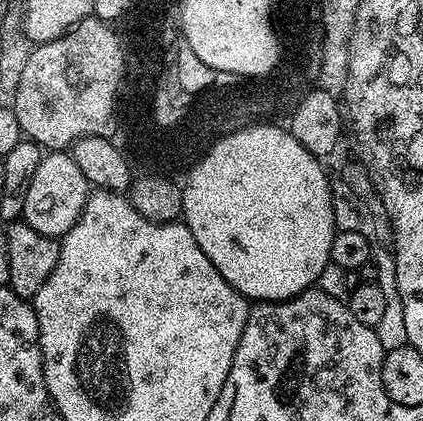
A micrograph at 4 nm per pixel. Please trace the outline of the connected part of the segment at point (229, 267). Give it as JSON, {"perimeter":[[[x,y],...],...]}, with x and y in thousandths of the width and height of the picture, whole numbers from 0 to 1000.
{"perimeter":[[[615,304],[608,314],[584,318],[556,318],[551,333],[532,335],[520,354],[506,361],[496,378],[480,382],[480,394],[461,401],[461,423],[440,447],[435,458],[430,525],[442,530],[456,551],[456,570],[475,580],[475,599],[494,608],[504,637],[532,656],[532,665],[563,698],[603,717],[671,717],[686,708],[700,708],[712,694],[738,686],[752,672],[759,646],[783,618],[783,582],[792,558],[790,489],[783,473],[785,425],[768,401],[766,387],[742,375],[702,333],[683,316],[662,318],[648,304]]]}

